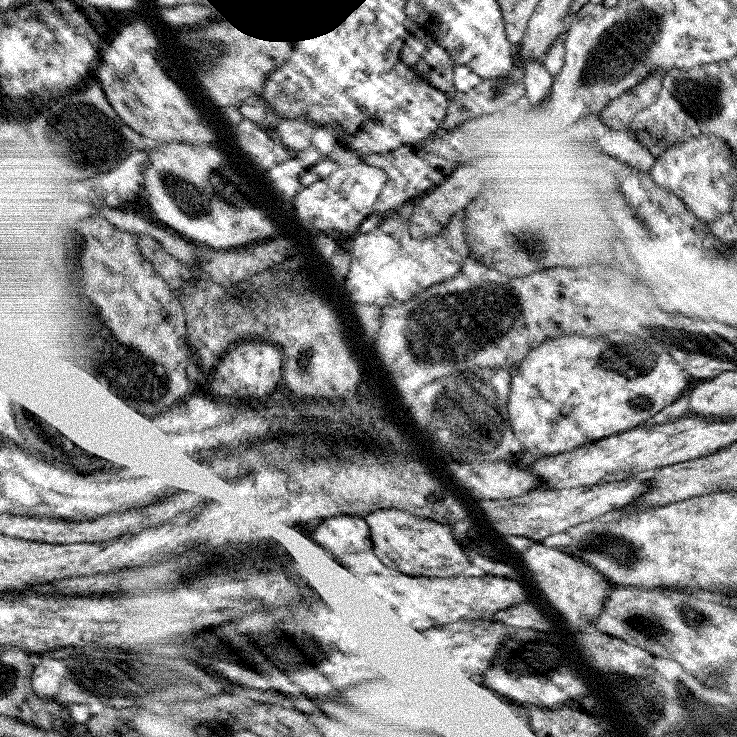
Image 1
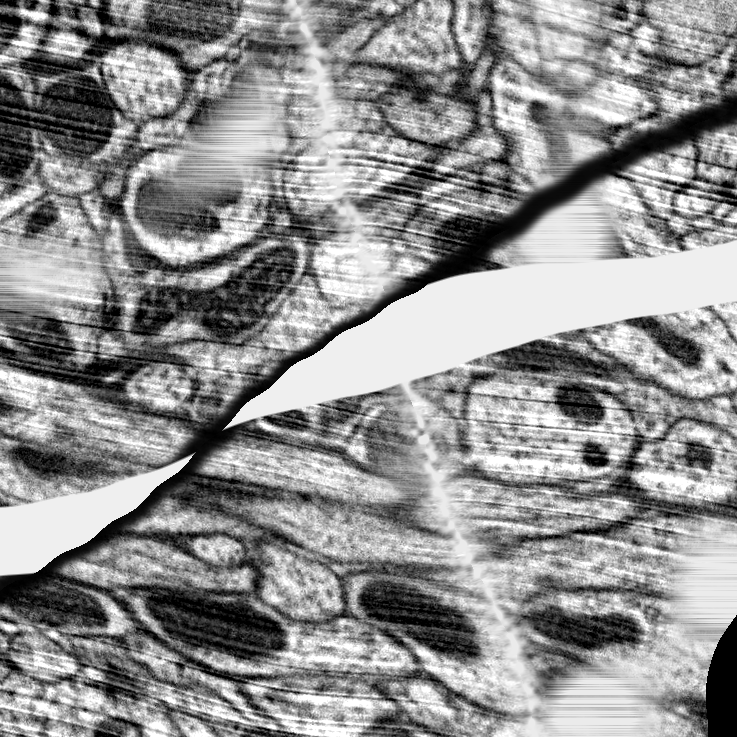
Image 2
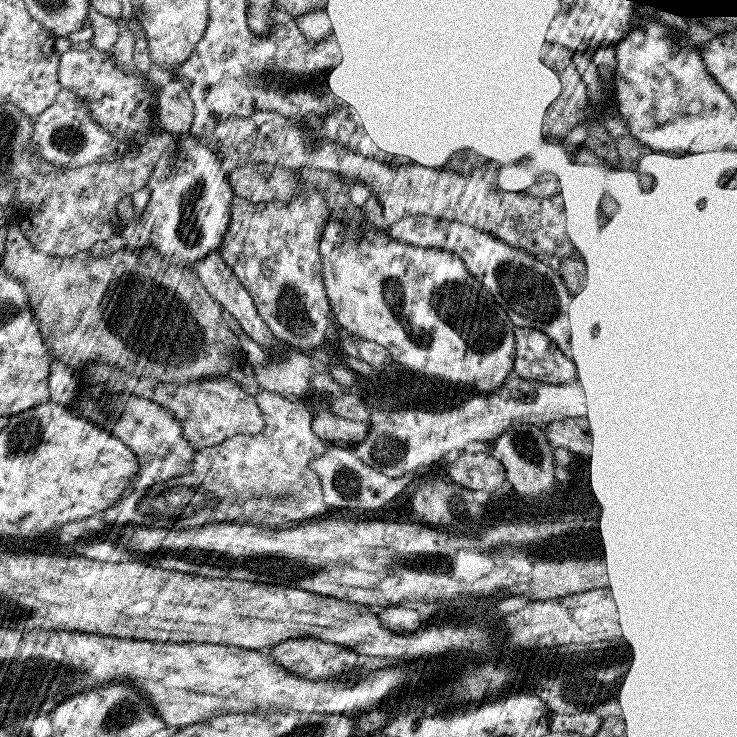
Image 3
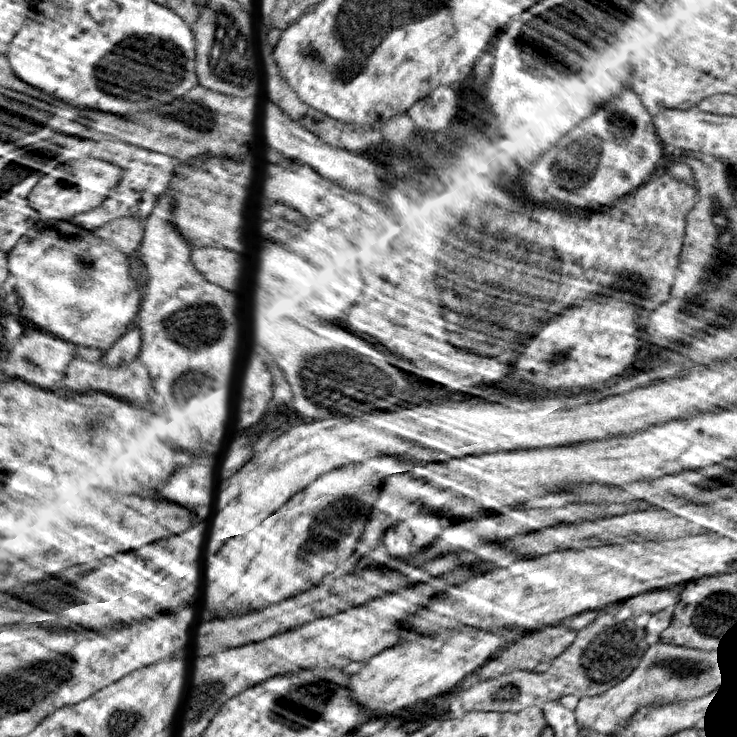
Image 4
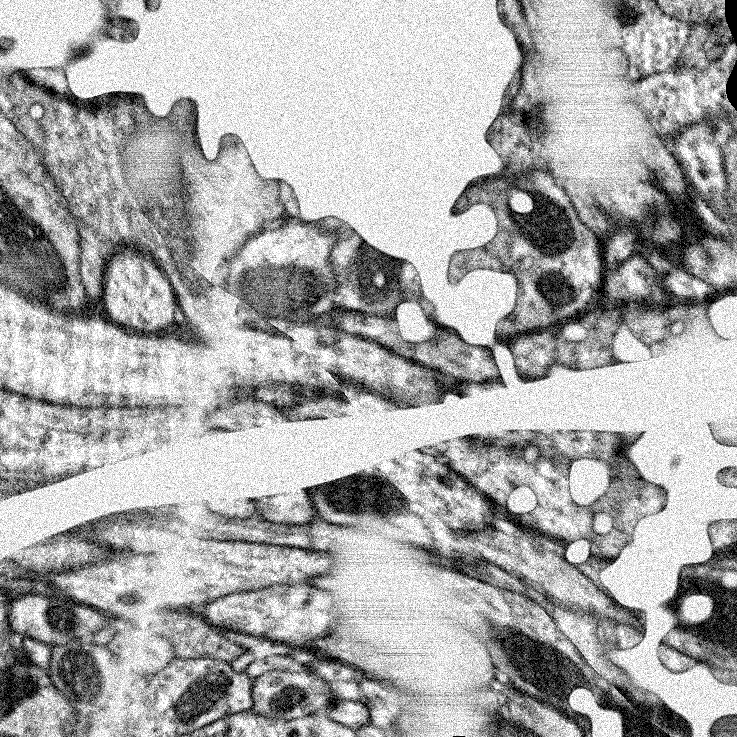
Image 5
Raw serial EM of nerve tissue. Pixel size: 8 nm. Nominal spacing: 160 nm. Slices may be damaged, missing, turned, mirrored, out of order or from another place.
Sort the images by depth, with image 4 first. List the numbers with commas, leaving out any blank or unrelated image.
4, 5, 1, 2, 3

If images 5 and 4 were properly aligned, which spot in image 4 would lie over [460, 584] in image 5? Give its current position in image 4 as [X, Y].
[209, 668]

